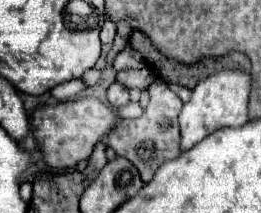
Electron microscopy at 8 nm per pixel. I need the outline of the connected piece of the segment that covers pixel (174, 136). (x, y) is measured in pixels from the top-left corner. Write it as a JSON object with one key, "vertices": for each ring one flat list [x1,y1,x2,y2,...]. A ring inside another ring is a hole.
{"vertices":[[154,81,148,87,148,93,150,93,150,103,144,115,138,119,122,119,120,125,108,135,108,147,112,147,116,155,126,157,138,169,144,183,148,183,154,177,154,171,164,161,170,161,182,155,180,129,178,129,178,113,182,109,180,97,172,93,166,83,158,83,158,81]]}

